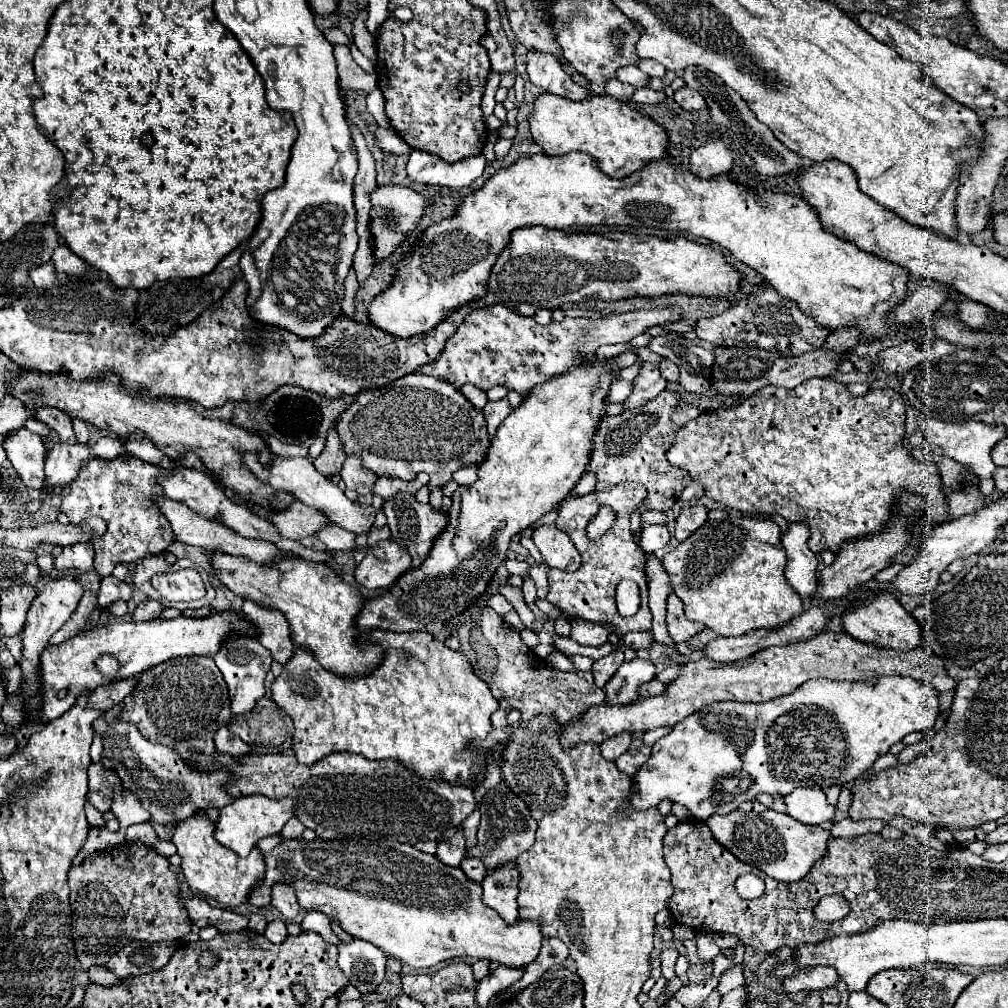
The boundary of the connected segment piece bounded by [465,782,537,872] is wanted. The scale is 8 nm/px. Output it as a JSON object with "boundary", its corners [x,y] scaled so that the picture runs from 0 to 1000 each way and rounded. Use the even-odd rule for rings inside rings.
{"boundary":[[[497,776],[491,782],[483,784],[477,798],[477,817],[473,825],[473,837],[463,841],[461,851],[475,851],[483,865],[495,861],[501,855],[511,853],[515,847],[523,845],[531,833],[531,813],[527,813],[523,800]]]}

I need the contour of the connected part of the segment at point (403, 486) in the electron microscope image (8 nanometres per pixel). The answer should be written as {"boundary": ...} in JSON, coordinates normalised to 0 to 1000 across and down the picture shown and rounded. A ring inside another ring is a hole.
{"boundary":[[[416,470],[414,476],[410,478],[402,478],[402,476],[396,476],[396,474],[384,474],[384,472],[378,472],[376,474],[376,480],[372,480],[370,484],[370,490],[376,490],[380,492],[380,496],[388,496],[394,488],[404,488],[404,490],[412,490],[414,484],[422,482],[422,470]]]}

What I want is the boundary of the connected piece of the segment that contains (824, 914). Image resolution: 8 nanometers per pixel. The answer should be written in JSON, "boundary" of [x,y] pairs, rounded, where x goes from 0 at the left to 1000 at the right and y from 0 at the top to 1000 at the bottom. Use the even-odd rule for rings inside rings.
{"boundary":[[[818,889],[818,893],[813,895],[809,909],[813,909],[813,913],[820,913],[820,915],[832,913],[832,911],[840,909],[840,893],[836,893],[834,889]]]}

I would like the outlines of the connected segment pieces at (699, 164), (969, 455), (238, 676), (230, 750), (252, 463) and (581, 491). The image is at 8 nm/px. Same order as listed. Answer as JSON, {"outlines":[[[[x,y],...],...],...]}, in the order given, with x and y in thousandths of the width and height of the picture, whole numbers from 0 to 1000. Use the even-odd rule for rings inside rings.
{"outlines":[[[[703,139],[697,145],[689,147],[686,153],[686,171],[693,177],[705,177],[725,169],[727,153],[715,139]]],[[[918,415],[913,420],[913,426],[917,433],[916,443],[922,444],[928,450],[936,450],[941,452],[945,456],[949,456],[951,460],[957,460],[961,464],[965,464],[965,468],[971,472],[971,483],[975,492],[981,492],[987,485],[985,477],[985,468],[987,468],[987,460],[983,456],[983,446],[985,442],[995,437],[999,433],[999,425],[997,423],[983,423],[983,421],[975,421],[975,419],[936,419],[927,415]]],[[[229,629],[221,635],[219,639],[219,645],[211,651],[215,663],[219,665],[225,681],[227,681],[227,690],[229,690],[229,704],[233,708],[241,708],[241,706],[247,706],[253,696],[257,692],[261,692],[263,688],[263,683],[261,683],[261,677],[263,677],[263,671],[269,663],[269,647],[265,643],[261,643],[257,639],[255,633],[251,631],[235,631],[235,629]]],[[[217,722],[217,726],[213,728],[213,742],[217,748],[225,748],[231,752],[241,752],[251,746],[247,738],[243,738],[237,730],[229,728],[225,722]]],[[[251,450],[243,452],[243,456],[245,456],[245,462],[249,464],[249,468],[253,468],[255,472],[261,472],[261,476],[265,476],[265,480],[269,480],[271,484],[281,484],[281,486],[293,490],[295,496],[303,498],[305,502],[324,508],[324,512],[328,512],[328,518],[332,518],[334,522],[344,524],[346,528],[352,528],[352,530],[368,526],[368,522],[372,518],[372,504],[362,502],[362,500],[350,500],[348,496],[344,496],[340,486],[336,486],[320,470],[316,470],[305,454],[273,454],[273,460],[269,460],[269,464],[257,464],[257,456]]],[[[580,468],[578,474],[574,476],[574,480],[570,482],[570,486],[568,486],[566,490],[580,492],[580,490],[584,490],[586,486],[590,486],[590,482],[592,482],[592,474],[590,474],[590,470],[588,470],[588,468]]]]}

